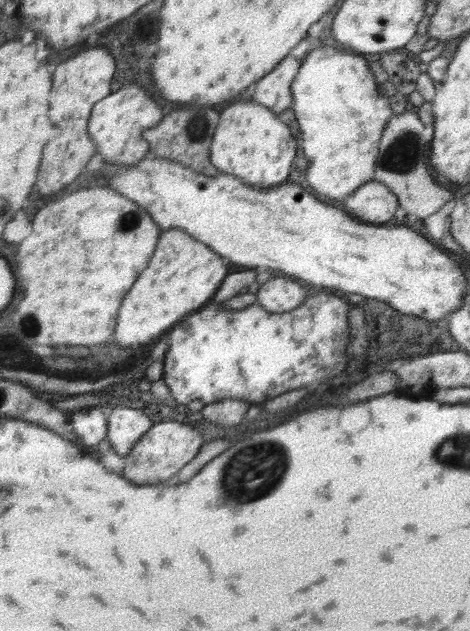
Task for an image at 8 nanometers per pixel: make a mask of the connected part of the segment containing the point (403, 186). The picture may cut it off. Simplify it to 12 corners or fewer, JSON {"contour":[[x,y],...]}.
{"contour":[[413,110],[380,137],[374,181],[422,220],[454,196],[430,174],[432,132]]}

